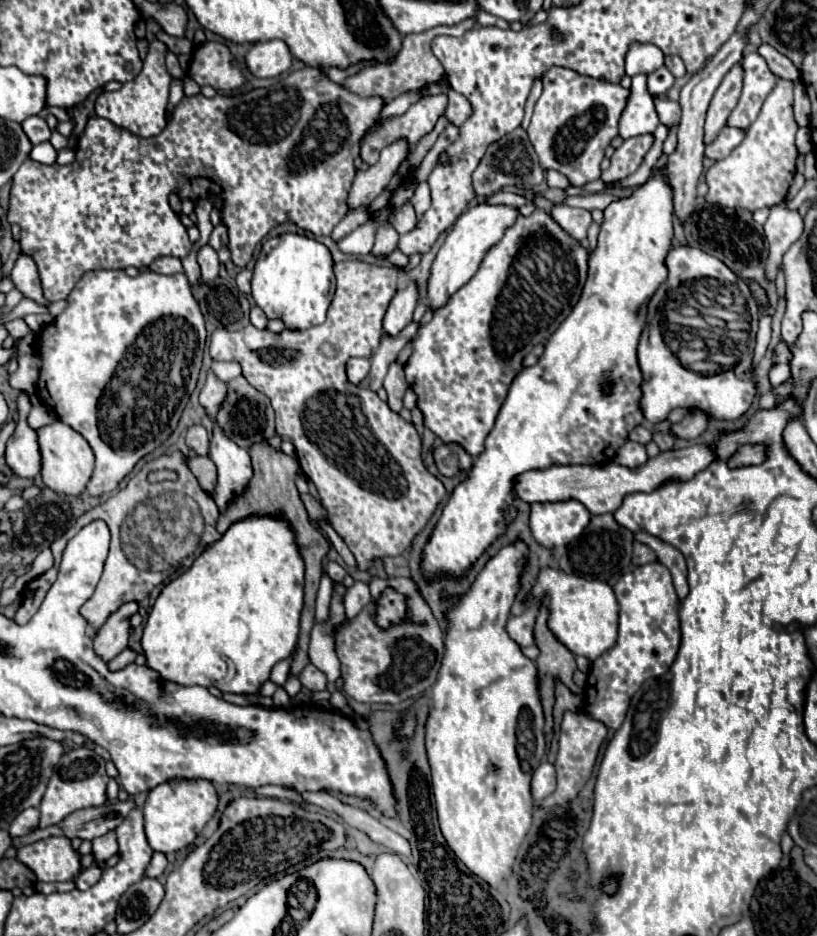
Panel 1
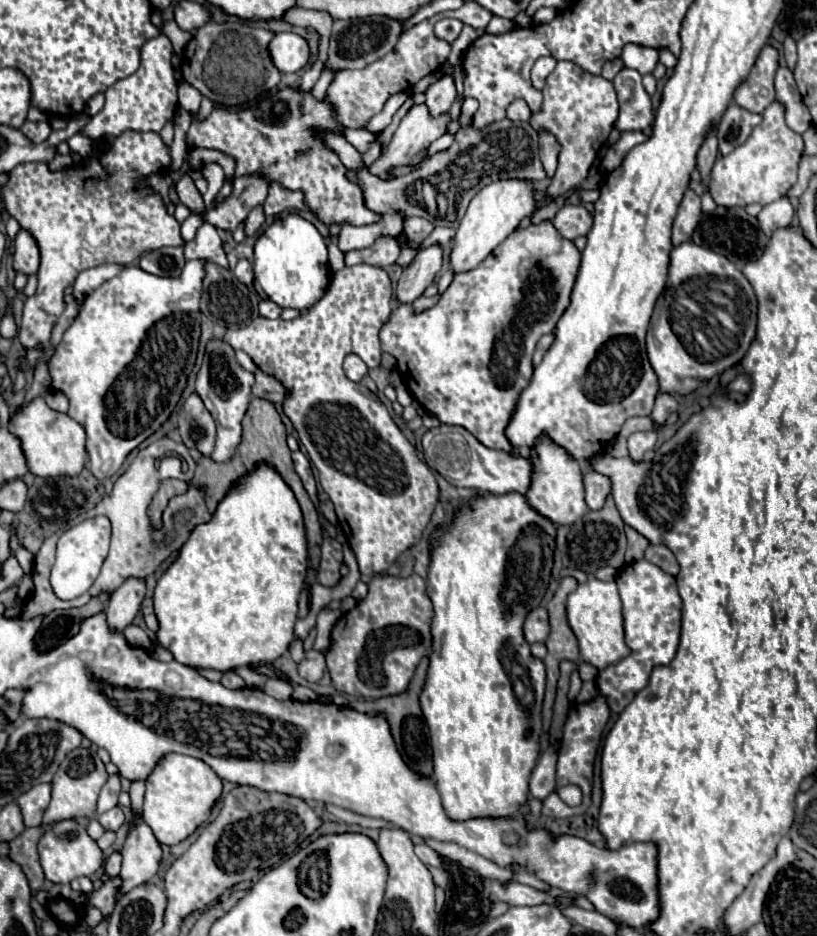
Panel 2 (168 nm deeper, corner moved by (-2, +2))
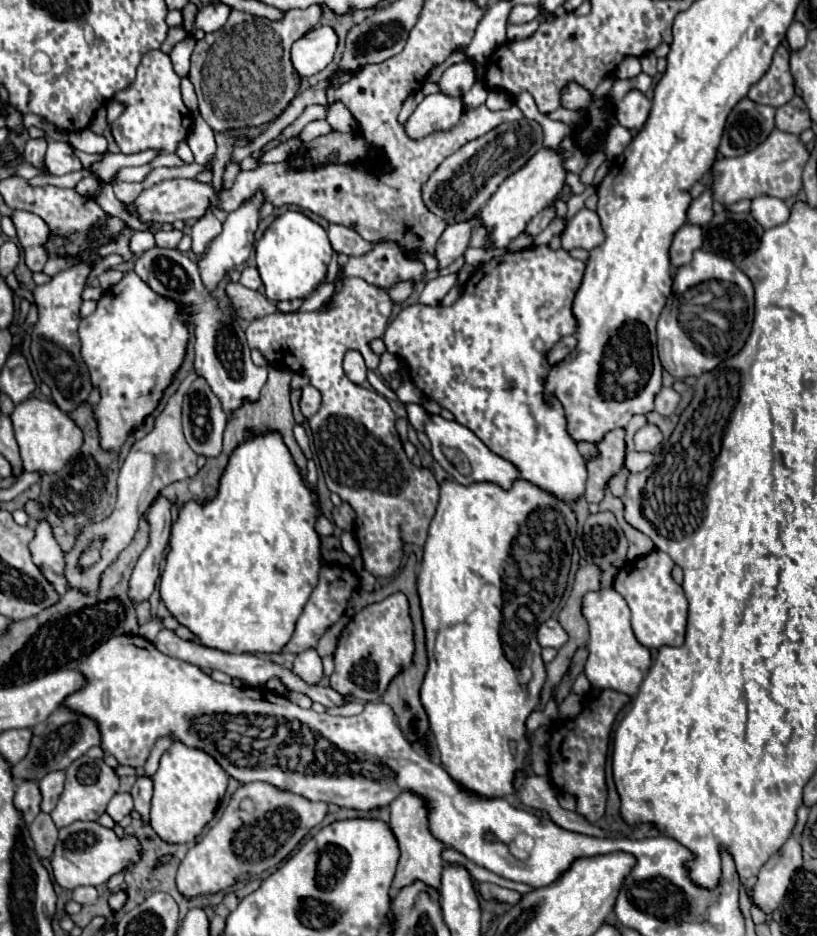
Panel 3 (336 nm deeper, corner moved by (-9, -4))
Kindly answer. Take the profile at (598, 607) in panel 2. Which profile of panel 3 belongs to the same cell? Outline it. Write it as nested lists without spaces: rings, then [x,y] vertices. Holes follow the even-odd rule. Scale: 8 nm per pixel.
[[[616,589],[590,591],[582,599],[582,615],[590,627],[588,661],[584,675],[596,689],[616,689],[634,697],[650,669],[650,651],[640,645],[630,627],[630,609]]]

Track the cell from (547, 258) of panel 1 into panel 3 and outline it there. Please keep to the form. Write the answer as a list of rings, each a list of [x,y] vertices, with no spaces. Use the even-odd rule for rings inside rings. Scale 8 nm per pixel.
[[[538,245],[514,253],[506,251],[472,273],[454,305],[428,307],[418,303],[404,307],[382,337],[386,351],[398,355],[406,363],[410,379],[428,399],[448,409],[454,415],[454,421],[476,433],[492,453],[514,463],[522,479],[556,495],[556,499],[564,499],[564,503],[576,503],[578,497],[584,495],[588,469],[566,431],[562,405],[556,399],[548,405],[542,393],[544,379],[550,371],[546,353],[564,335],[576,331],[572,301],[582,275],[584,263],[562,247],[554,251],[550,245]]]

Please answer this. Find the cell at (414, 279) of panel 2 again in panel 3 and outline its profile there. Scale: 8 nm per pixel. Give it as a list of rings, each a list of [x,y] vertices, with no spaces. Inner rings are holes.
[[[474,217],[468,223],[454,223],[450,227],[446,227],[446,231],[442,233],[442,237],[438,239],[434,257],[438,261],[438,271],[446,269],[450,263],[454,263],[460,255],[464,255],[466,247],[468,247],[468,239],[470,239],[470,231],[472,227],[480,225],[478,217]]]

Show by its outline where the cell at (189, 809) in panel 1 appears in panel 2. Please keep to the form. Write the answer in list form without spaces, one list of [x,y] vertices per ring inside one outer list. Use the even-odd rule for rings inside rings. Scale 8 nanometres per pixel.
[[[181,753],[163,755],[145,783],[143,819],[161,845],[177,845],[187,839],[203,821],[207,821],[211,807],[221,795],[221,779],[217,773],[205,761]]]

